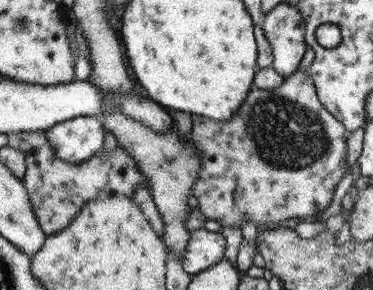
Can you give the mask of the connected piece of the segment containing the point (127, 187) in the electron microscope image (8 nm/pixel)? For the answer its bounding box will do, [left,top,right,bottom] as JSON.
[18,132,149,236]

